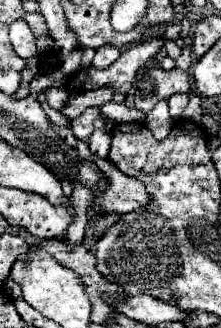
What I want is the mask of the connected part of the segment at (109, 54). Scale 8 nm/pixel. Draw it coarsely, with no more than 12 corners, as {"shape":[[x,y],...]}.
{"shape":[[111,46],[97,50],[91,66],[109,68],[119,58]]}

